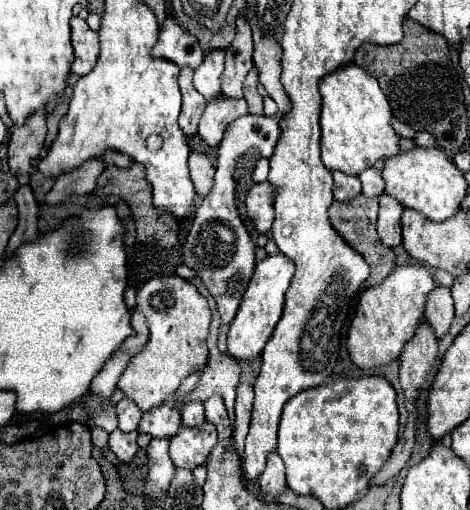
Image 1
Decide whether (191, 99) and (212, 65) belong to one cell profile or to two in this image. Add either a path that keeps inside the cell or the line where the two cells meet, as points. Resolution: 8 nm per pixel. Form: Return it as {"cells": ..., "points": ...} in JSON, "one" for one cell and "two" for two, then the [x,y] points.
{"cells":"two","points":[[195,70],[193,74],[194,87],[207,100]]}

